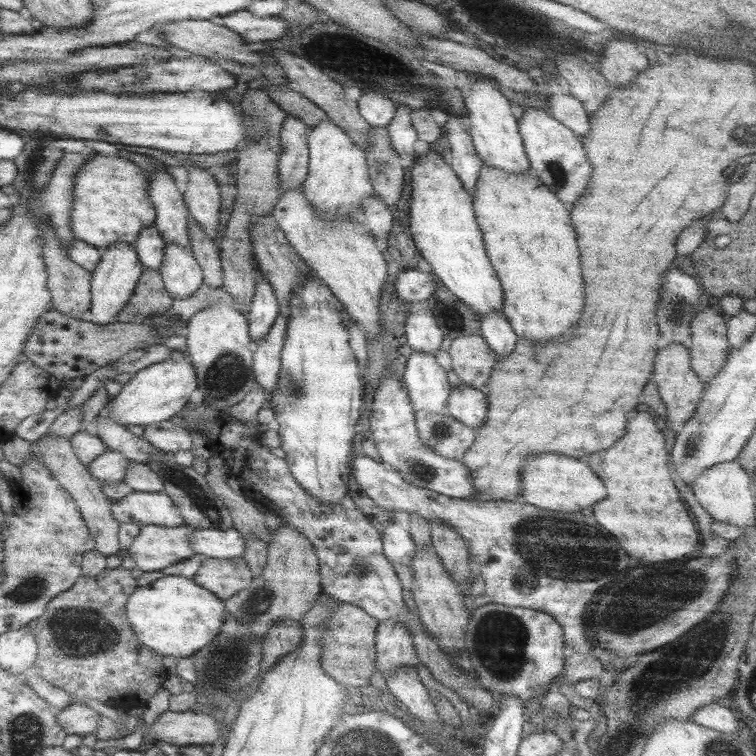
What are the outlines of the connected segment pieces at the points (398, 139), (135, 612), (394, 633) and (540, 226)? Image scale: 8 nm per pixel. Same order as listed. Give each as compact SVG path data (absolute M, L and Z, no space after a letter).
M397 106L393 122L385 128L391 148L399 154L399 156L411 156L415 160L415 152L413 152L413 142L417 140L417 132L411 126L411 110L407 110L407 106Z
M165 576L149 586L137 588L125 606L125 614L137 640L145 648L159 654L161 658L165 656L179 658L175 664L175 674L181 680L195 684L197 672L195 672L193 656L199 650L203 650L207 644L211 644L219 634L225 620L225 604L223 600L203 590L189 578Z
M377 622L377 634L373 644L375 672L379 672L385 680L395 678L395 674L399 674L399 670L405 670L407 666L419 664L411 636L403 624Z
M481 166L475 184L473 198L475 222L483 236L485 254L497 272L503 288L503 318L511 326L517 338L531 342L545 342L567 334L581 316L583 308L583 280L579 274L579 254L575 246L575 234L569 224L569 206L557 200L557 196L541 186L537 178L529 172L521 176L511 176L489 166Z

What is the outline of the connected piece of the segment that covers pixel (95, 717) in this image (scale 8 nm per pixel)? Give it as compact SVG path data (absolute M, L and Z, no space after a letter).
M73 702L65 710L57 712L57 720L59 720L59 726L67 734L79 734L83 738L85 734L95 732L95 728L101 720L101 714L95 712L93 708L89 708L87 704L75 704Z

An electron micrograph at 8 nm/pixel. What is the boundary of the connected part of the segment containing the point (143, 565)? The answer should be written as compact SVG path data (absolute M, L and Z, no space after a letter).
M143 526L139 528L139 536L133 538L129 546L129 556L135 562L135 574L163 570L187 558L193 558L197 552L191 546L189 526Z

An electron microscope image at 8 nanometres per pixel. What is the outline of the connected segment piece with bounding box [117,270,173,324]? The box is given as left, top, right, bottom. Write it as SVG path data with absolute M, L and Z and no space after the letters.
M143 270L141 272L141 278L139 278L135 290L133 290L133 296L127 300L125 308L117 316L117 322L121 322L121 324L145 324L147 318L157 316L157 314L163 314L165 310L171 310L171 304L173 304L173 298L163 288L161 274L155 272L155 270Z

